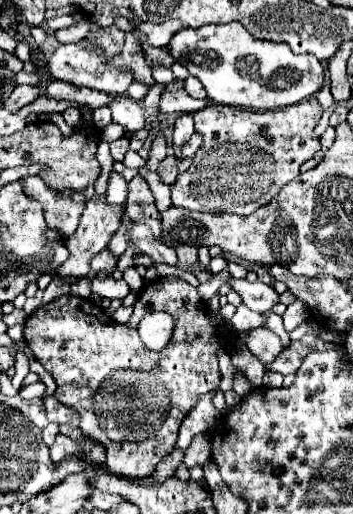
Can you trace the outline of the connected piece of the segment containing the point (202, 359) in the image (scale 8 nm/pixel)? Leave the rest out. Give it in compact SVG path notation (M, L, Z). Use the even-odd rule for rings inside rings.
M177 276L157 278L143 286L139 302L135 302L133 314L126 324L117 324L109 314L101 312L93 302L65 294L35 310L25 322L25 342L33 356L57 382L57 400L67 408L73 408L81 416L81 432L105 446L105 466L123 476L145 478L153 474L155 466L175 448L177 432L183 418L197 404L201 394L217 390L221 384L221 372L217 364L217 350L229 348L233 332L225 322L213 322L207 304L199 298L195 286ZM145 312L167 312L175 320L175 332L171 342L161 352L151 352L139 340L137 325Z

